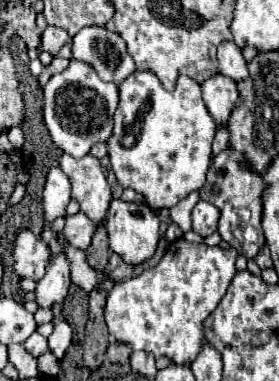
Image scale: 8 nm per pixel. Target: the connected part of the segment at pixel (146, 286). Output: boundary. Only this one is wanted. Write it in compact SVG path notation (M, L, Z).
M184 238L174 240L168 246L168 252L164 254L164 258L158 262L158 266L144 270L140 276L134 276L132 280L122 280L120 284L114 284L104 308L108 332L118 342L128 344L132 350L152 352L156 358L166 356L174 364L192 364L192 360L196 360L196 356L200 354L200 348L204 348L206 344L202 324L216 310L216 306L224 298L236 274L236 268L234 268L236 258L238 258L238 252L234 248L222 250L220 246L190 244Z

